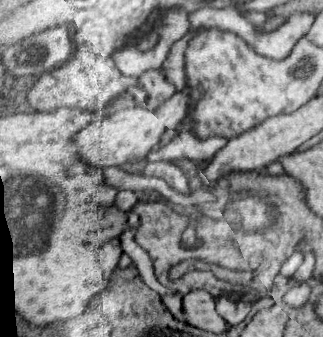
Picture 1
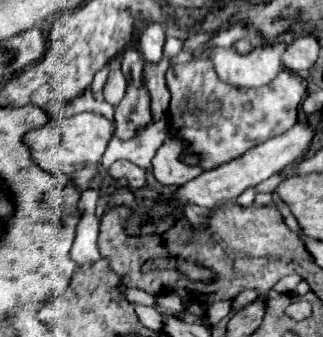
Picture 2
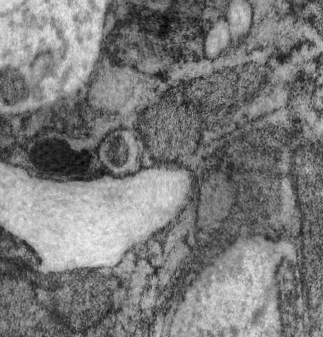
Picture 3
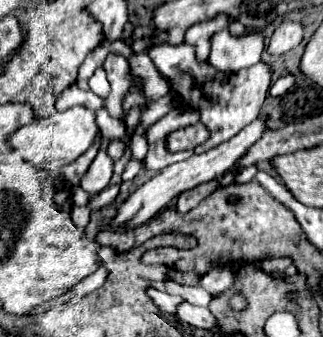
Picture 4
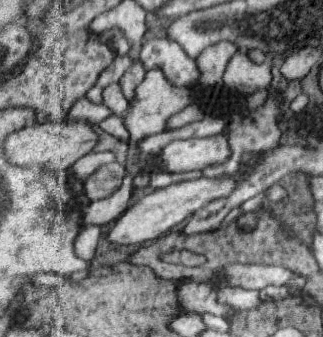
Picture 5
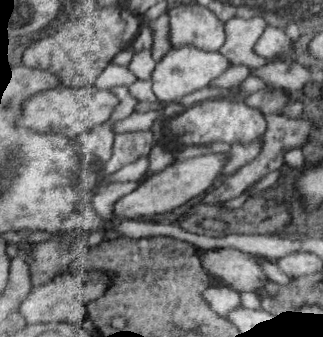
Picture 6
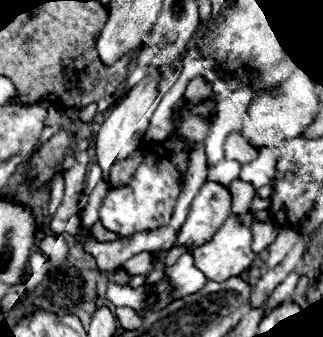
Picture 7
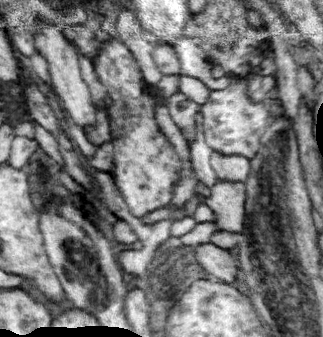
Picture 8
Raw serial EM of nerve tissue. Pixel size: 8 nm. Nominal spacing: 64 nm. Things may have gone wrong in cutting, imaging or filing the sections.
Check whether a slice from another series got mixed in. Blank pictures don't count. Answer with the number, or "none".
3

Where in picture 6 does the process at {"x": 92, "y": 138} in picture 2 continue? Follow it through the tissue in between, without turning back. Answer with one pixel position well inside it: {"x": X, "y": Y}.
{"x": 72, "y": 112}

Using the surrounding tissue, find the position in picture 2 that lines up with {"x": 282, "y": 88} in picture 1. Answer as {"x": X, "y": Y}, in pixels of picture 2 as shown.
{"x": 263, "y": 111}

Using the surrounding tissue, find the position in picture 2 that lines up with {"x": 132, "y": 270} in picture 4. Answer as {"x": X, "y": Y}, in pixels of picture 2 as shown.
{"x": 135, "y": 290}

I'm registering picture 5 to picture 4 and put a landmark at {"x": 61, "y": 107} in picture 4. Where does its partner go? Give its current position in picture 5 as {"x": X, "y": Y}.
{"x": 70, "y": 113}

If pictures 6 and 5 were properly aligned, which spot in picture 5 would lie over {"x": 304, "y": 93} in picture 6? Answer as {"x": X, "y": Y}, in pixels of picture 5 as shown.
{"x": 275, "y": 120}

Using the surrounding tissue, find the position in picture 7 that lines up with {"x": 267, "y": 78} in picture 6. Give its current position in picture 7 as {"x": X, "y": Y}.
{"x": 130, "y": 268}

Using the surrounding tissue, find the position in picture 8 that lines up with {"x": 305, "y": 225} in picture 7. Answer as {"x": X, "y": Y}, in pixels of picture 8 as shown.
{"x": 274, "y": 57}

